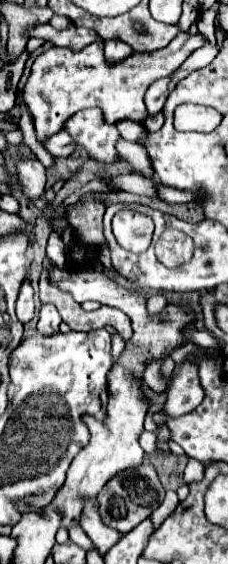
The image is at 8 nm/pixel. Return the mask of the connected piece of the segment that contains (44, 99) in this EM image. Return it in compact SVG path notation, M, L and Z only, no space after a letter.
M181 32L161 50L155 50L151 54L133 54L119 62L109 62L105 58L103 42L89 44L83 50L51 46L35 58L31 76L23 90L25 104L29 106L29 112L35 120L37 140L41 142L47 136L59 132L65 124L65 118L91 106L101 108L107 122L119 122L129 118L143 124L149 118L143 102L147 88L155 80L171 76L185 62L185 58L201 46L203 38L199 34L189 36L189 32Z

